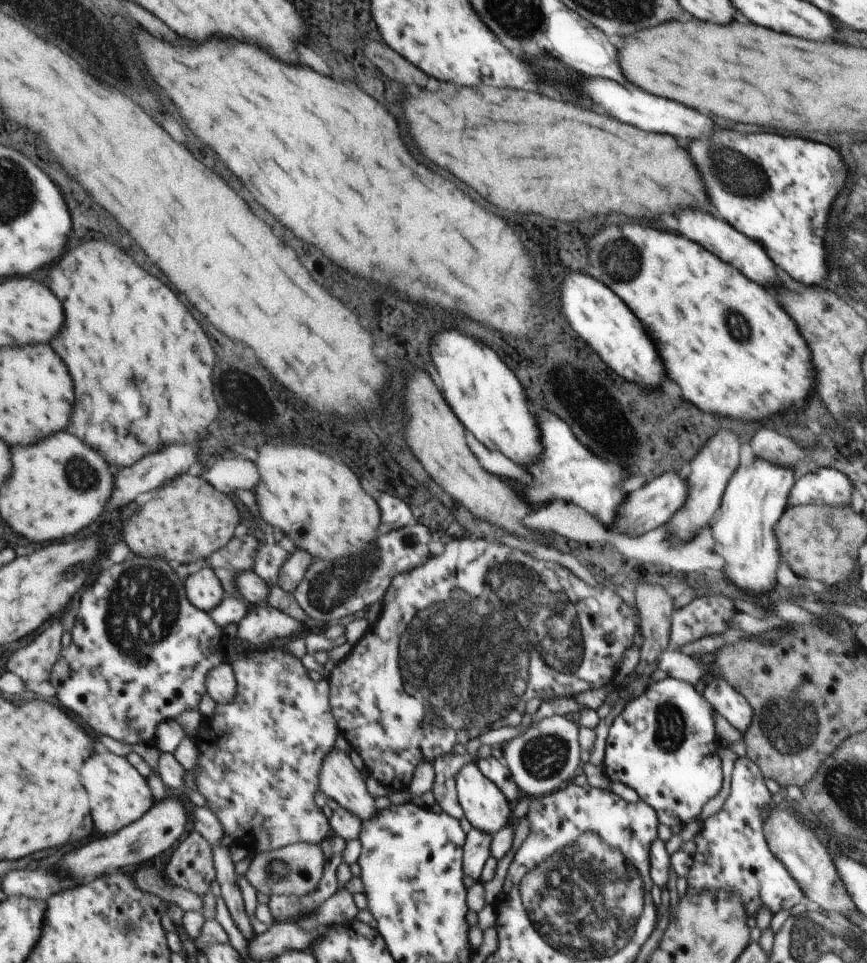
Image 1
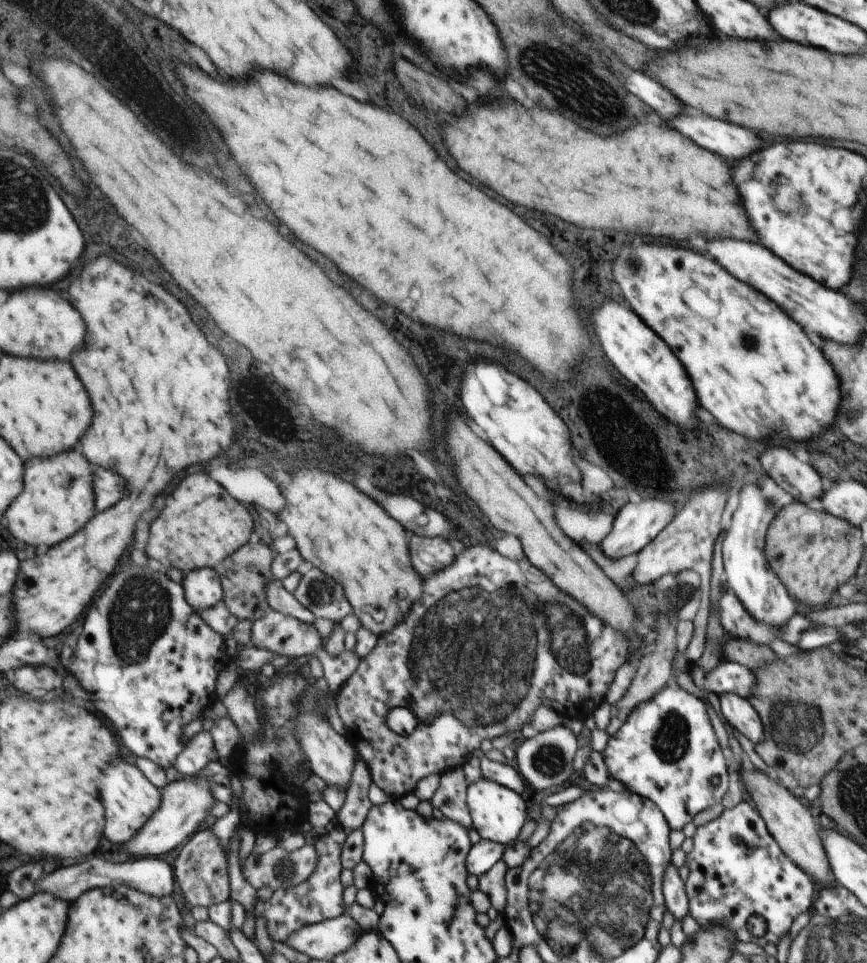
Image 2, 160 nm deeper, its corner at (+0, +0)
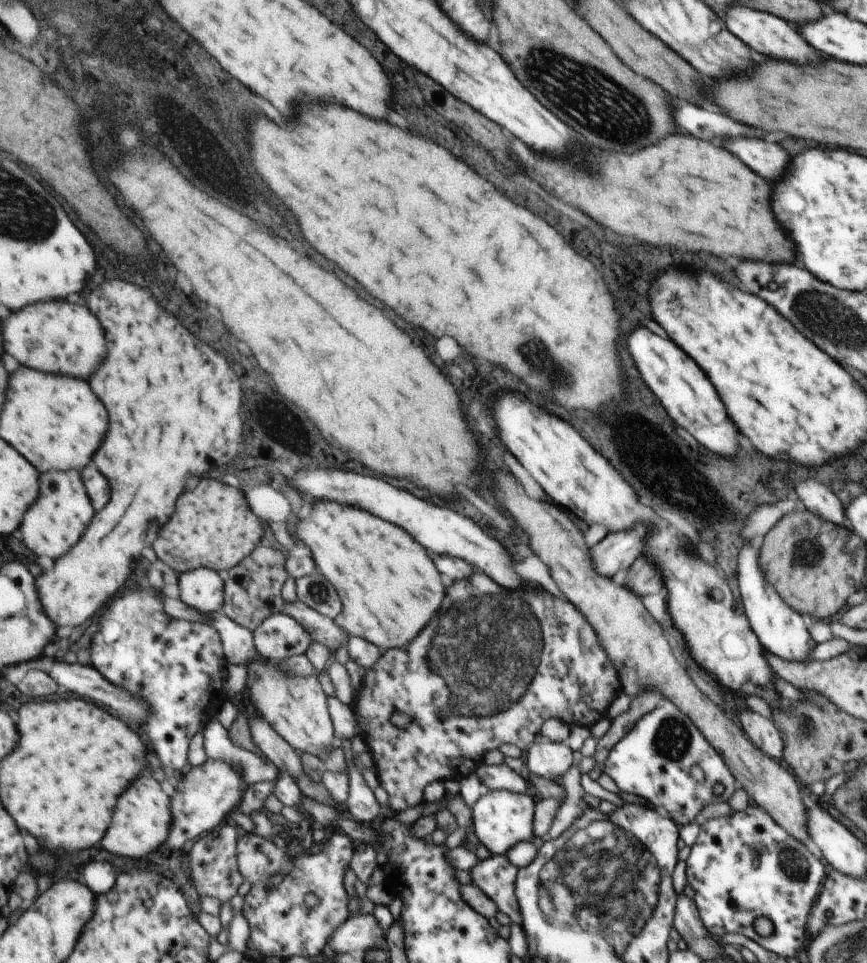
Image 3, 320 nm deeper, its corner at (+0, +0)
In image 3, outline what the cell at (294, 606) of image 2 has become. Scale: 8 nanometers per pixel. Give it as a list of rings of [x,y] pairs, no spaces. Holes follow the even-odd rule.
[[[303,601],[286,602],[286,612],[308,629],[313,641],[328,646],[333,652],[341,646],[348,646],[351,634],[339,628],[334,619],[321,614]]]

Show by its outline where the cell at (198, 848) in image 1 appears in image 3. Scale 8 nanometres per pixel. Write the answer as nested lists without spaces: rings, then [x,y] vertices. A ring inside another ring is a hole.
[[[223,824],[213,833],[207,833],[193,842],[190,857],[192,866],[192,879],[202,898],[205,895],[219,897],[223,902],[237,896],[245,877],[241,872],[238,859],[239,832],[237,827]]]

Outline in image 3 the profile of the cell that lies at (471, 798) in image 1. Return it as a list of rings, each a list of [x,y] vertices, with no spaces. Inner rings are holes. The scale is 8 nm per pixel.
[[[487,791],[477,799],[471,810],[472,826],[481,844],[491,855],[505,855],[518,842],[531,841],[533,800],[524,793],[513,794],[511,791]]]

